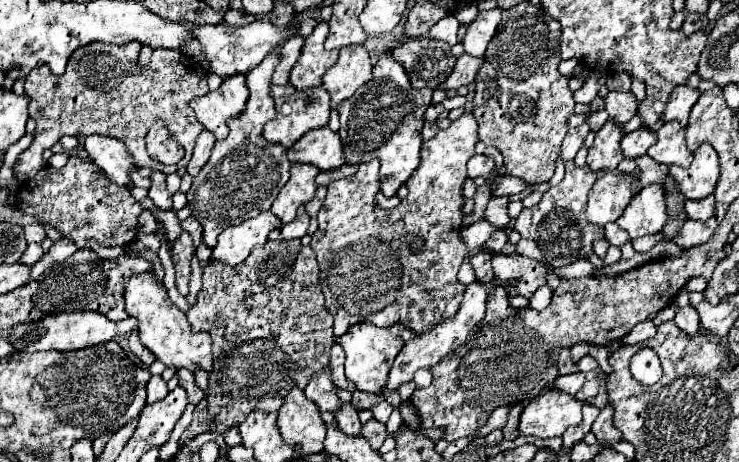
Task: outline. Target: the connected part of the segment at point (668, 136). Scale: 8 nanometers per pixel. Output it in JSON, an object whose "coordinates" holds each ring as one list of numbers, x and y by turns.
{"coordinates":[[666,121,656,131,658,141,648,149,648,155,664,165,682,165,688,167,692,161,692,153,684,143,684,127,678,121]]}

